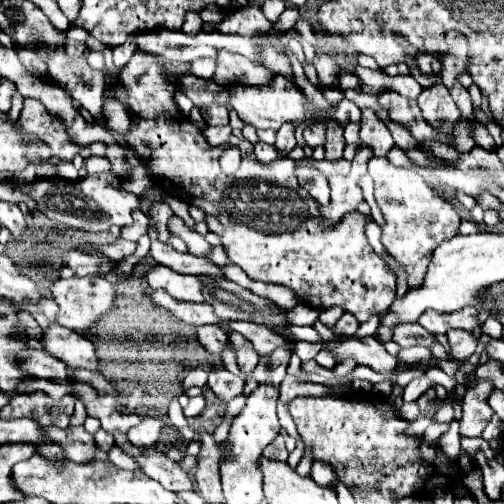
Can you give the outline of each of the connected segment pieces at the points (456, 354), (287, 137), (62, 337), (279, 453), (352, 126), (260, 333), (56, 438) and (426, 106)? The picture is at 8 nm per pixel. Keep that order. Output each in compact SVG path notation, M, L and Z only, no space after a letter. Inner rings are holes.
M466 330L448 332L448 342L452 348L454 360L468 360L476 352L476 346L478 346L476 338L472 338L472 334Z
M284 124L282 126L282 130L278 130L276 132L276 148L278 148L278 152L282 154L282 156L286 156L290 150L294 150L294 146L296 146L296 138L294 138L294 130L296 130L296 126L288 126L288 124Z
M52 322L48 328L42 330L42 342L46 352L50 352L54 358L62 360L70 368L98 370L94 344L86 336L70 328Z
M278 436L278 438L264 450L264 456L270 458L270 460L282 460L282 462L286 462L286 460L288 460L288 450L286 450L286 446L284 446L284 438Z
M349 122L344 129L344 139L346 144L355 144L357 147L362 146L362 140L358 136L360 124Z
M234 320L234 322L230 322L230 328L232 328L232 332L238 332L238 334L242 334L244 338L248 338L248 340L254 344L254 350L256 350L260 356L268 356L268 354L272 354L276 348L280 348L280 346L286 344L284 336L268 330L266 326L254 324L254 322Z
M48 426L44 428L46 436L52 438L54 444L58 444L64 450L64 456L74 462L92 462L94 460L94 438L84 430L84 426L68 426L68 428L56 428Z
M442 82L422 90L422 94L418 96L418 106L430 124L454 124L454 120L460 116L460 110L456 108L448 88Z

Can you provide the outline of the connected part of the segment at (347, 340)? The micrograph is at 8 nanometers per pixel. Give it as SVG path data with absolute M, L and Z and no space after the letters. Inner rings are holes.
M340 336L344 342L328 342L326 348L334 354L334 358L346 360L346 358L356 358L358 364L364 364L372 368L374 372L392 376L398 370L398 360L396 356L390 356L382 344L378 344L376 338L352 338L352 336Z

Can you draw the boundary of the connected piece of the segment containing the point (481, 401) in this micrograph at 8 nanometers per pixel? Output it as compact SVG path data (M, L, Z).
M472 380L466 386L464 410L460 418L460 436L480 436L490 422L492 408L488 406L488 394L494 386L486 380Z

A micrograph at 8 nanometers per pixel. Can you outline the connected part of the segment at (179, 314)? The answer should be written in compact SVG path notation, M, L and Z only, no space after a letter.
M144 282L144 292L154 300L154 304L158 304L164 310L172 312L184 324L194 324L194 326L202 326L202 324L228 324L226 320L220 320L214 314L212 306L208 306L208 304L172 302L172 298L166 298L166 294L162 294L162 290L150 290L150 286L146 286L146 282Z

